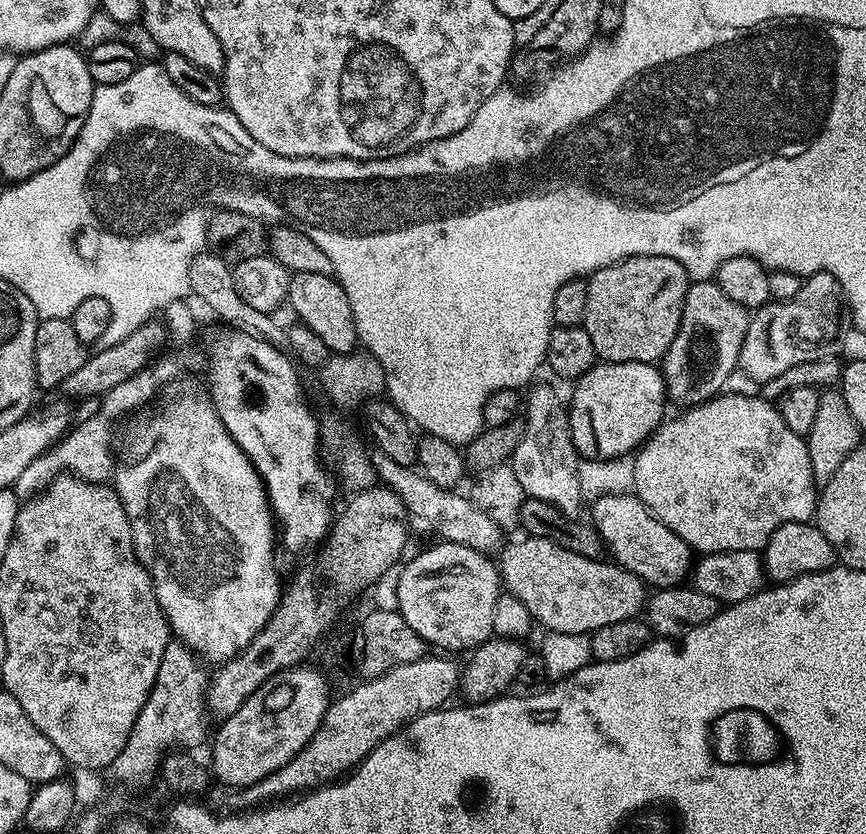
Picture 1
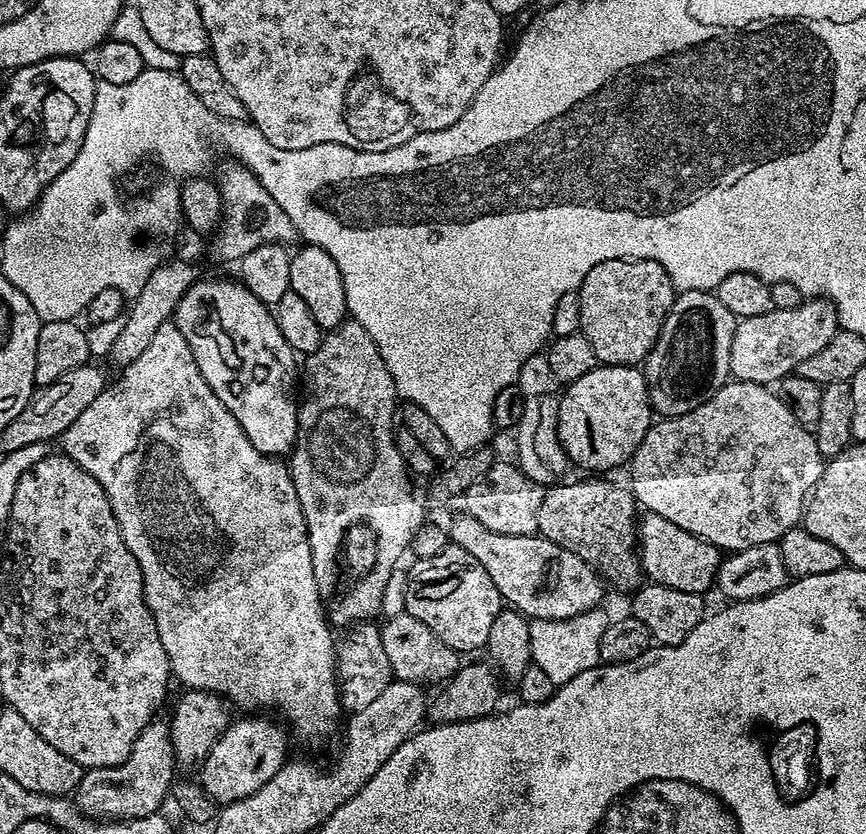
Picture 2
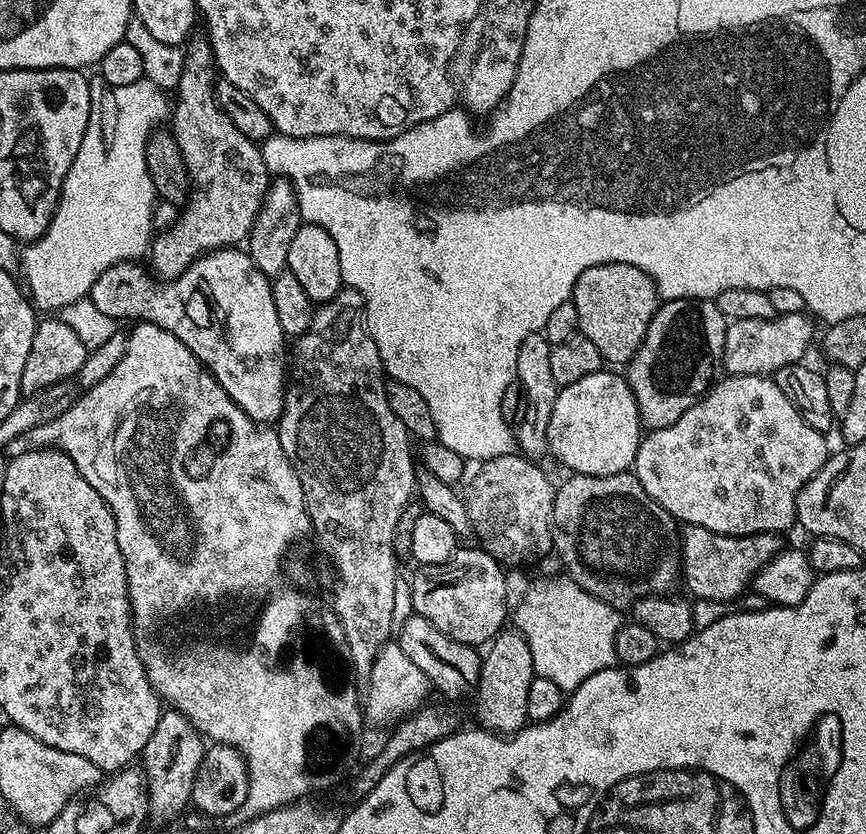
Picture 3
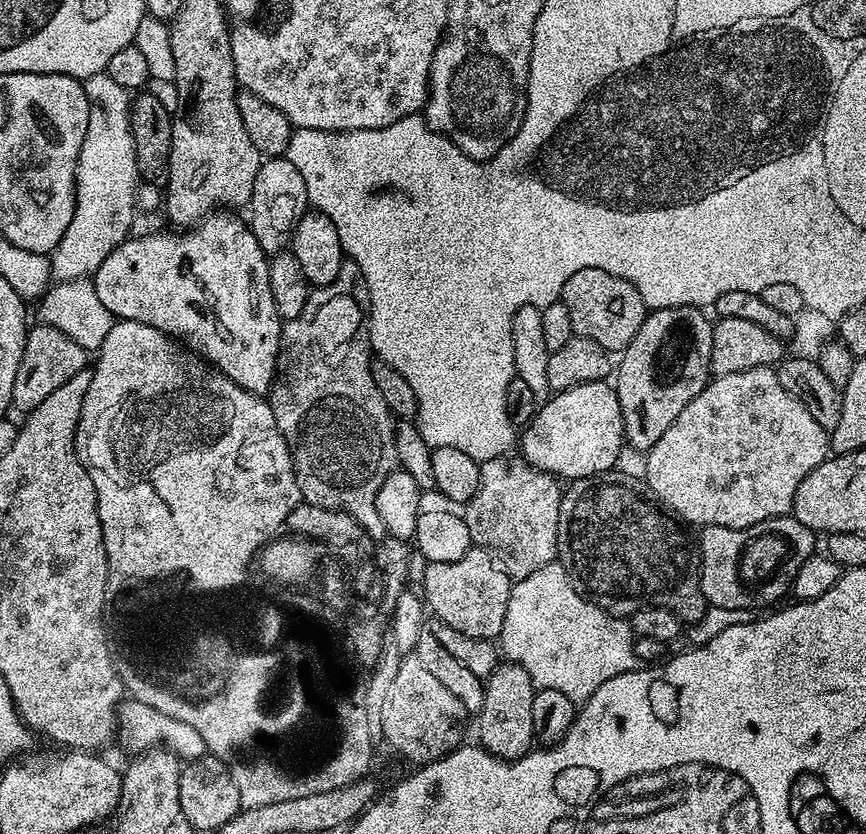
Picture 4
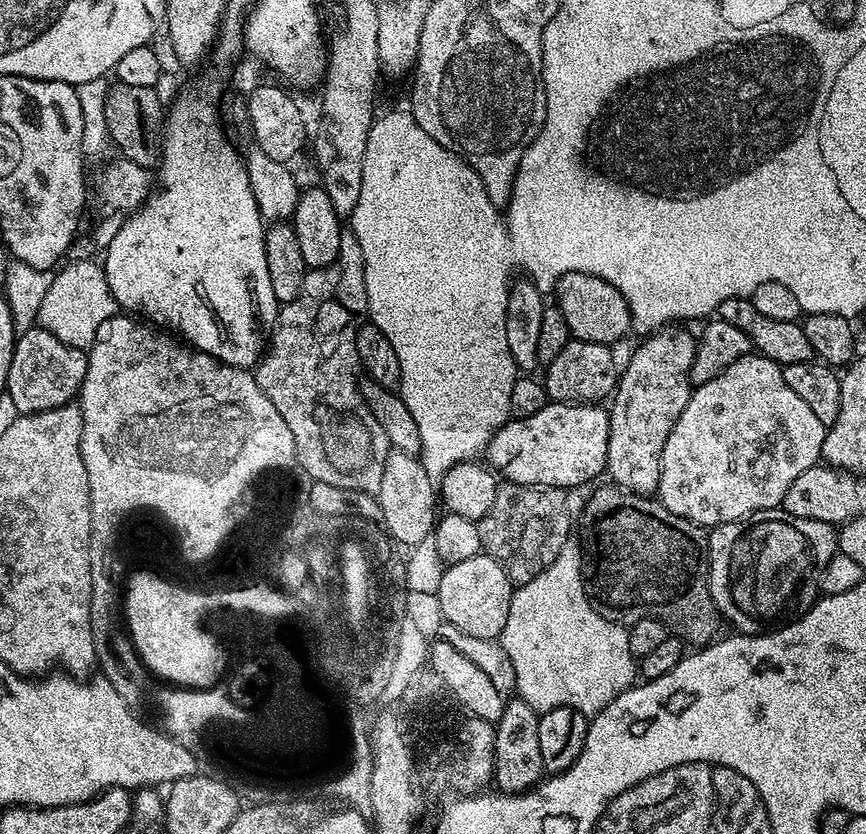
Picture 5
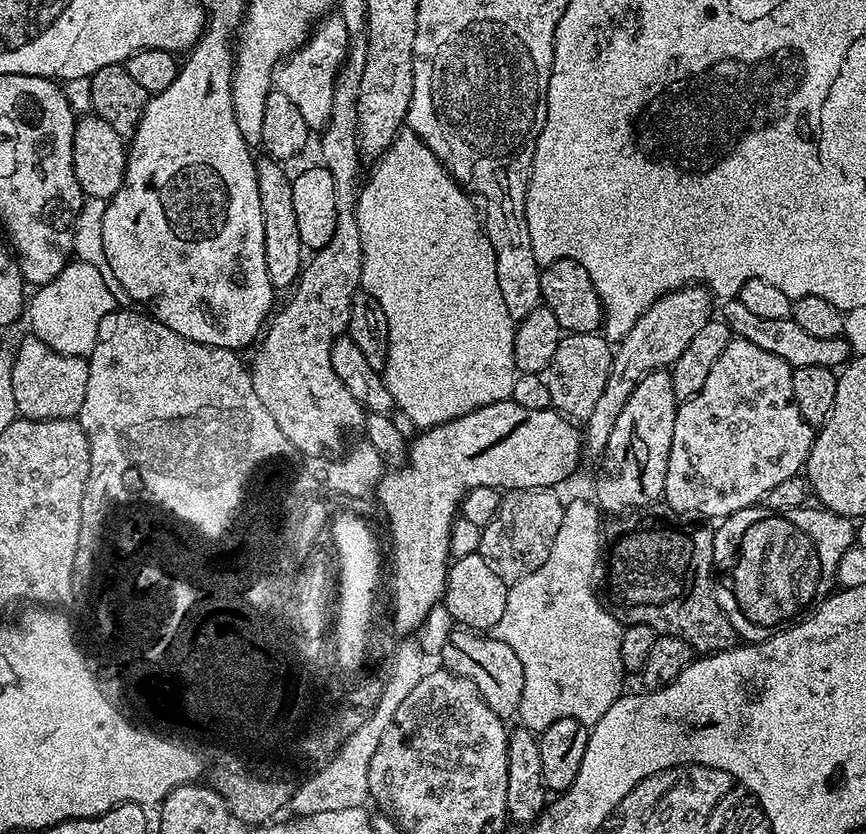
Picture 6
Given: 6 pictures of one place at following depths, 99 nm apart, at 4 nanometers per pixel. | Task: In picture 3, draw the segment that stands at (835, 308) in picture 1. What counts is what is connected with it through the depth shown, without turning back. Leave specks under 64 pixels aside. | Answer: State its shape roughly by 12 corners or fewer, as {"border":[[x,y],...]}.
{"border":[[799,312],[733,320],[722,368],[771,377],[805,359],[816,328]]}

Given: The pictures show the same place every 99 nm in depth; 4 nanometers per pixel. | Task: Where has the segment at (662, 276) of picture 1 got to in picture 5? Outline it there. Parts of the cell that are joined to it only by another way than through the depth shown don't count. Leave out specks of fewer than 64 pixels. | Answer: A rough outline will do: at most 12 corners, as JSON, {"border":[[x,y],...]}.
{"border":[[567,272],[554,284],[571,339],[629,335],[626,298],[610,282]]}

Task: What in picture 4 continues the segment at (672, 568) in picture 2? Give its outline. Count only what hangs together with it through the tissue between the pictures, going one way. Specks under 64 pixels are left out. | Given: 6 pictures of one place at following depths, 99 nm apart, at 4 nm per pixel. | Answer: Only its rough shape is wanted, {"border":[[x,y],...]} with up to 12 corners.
{"border":[[791,514],[699,532],[702,594],[768,610],[817,551]]}

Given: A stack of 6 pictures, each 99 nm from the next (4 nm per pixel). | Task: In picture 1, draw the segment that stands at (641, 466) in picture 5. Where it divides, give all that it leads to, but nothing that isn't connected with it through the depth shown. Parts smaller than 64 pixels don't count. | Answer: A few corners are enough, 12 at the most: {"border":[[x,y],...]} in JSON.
{"border":[[712,280],[689,283],[662,361],[681,409],[725,391],[749,309]]}

